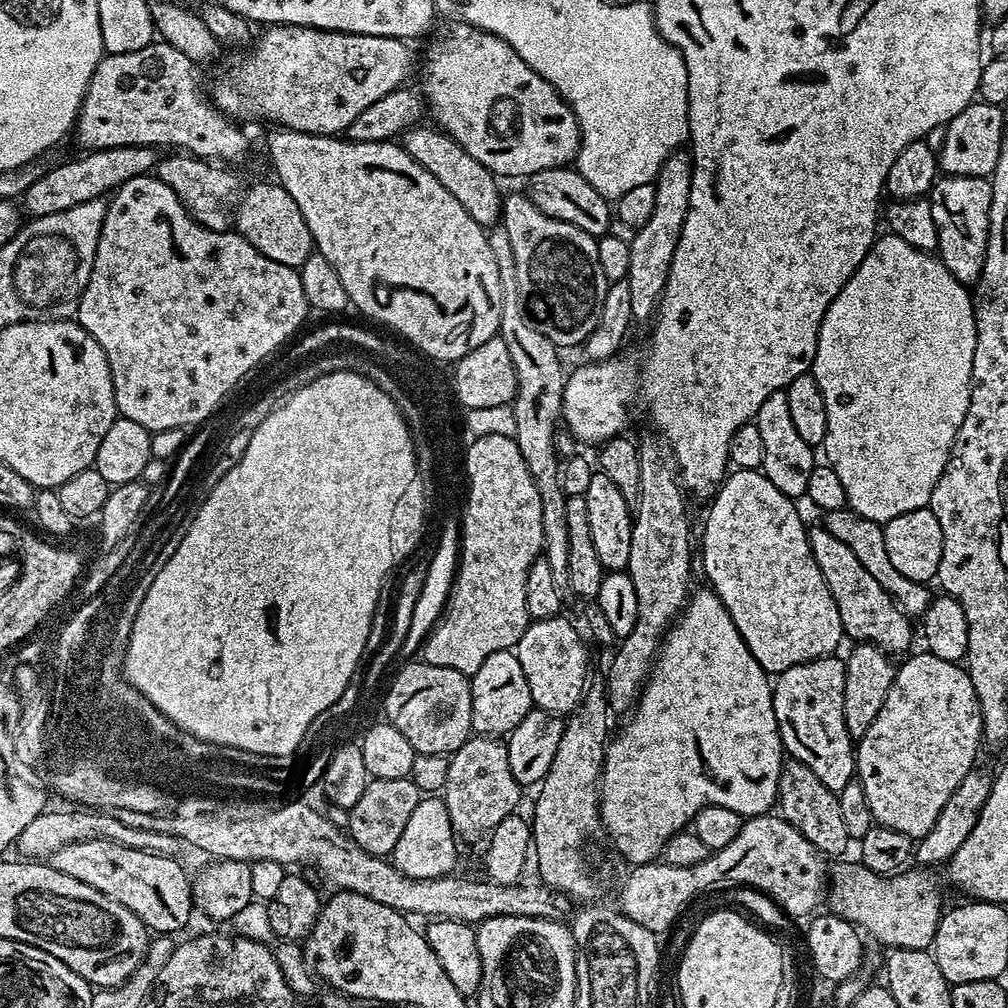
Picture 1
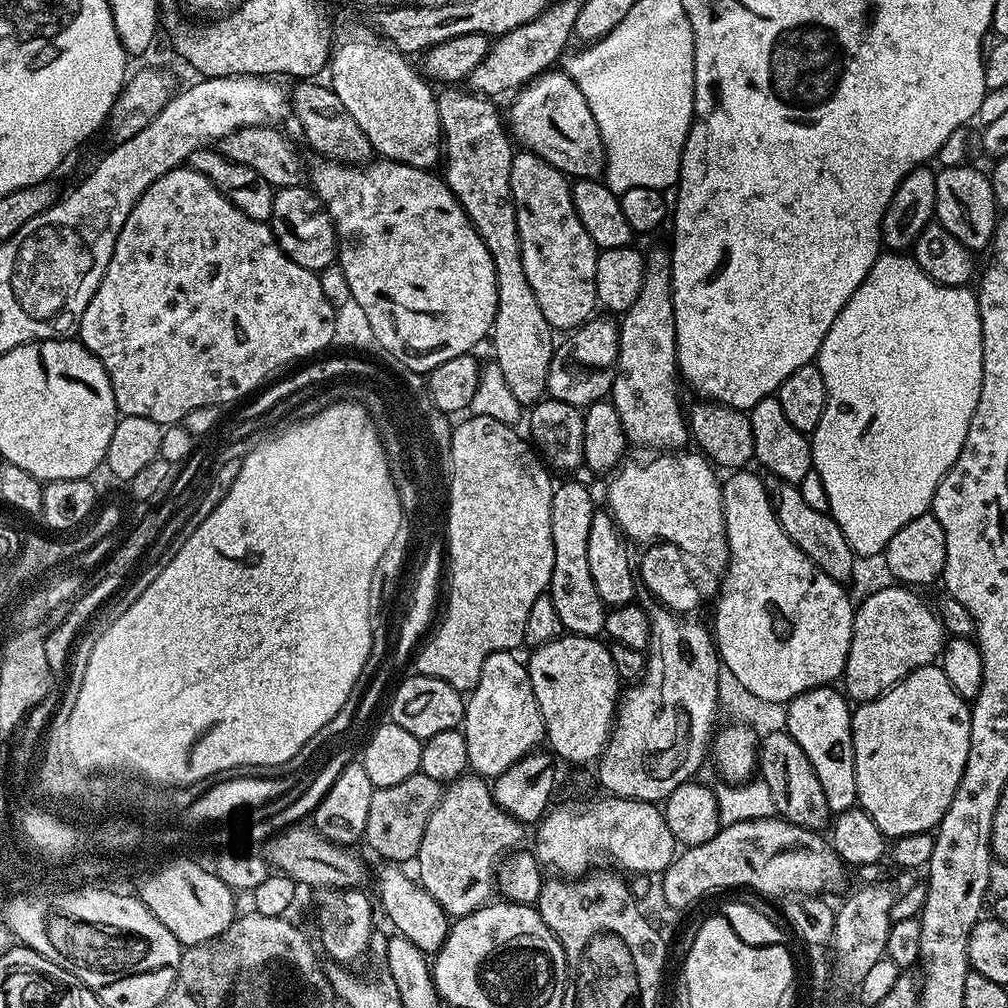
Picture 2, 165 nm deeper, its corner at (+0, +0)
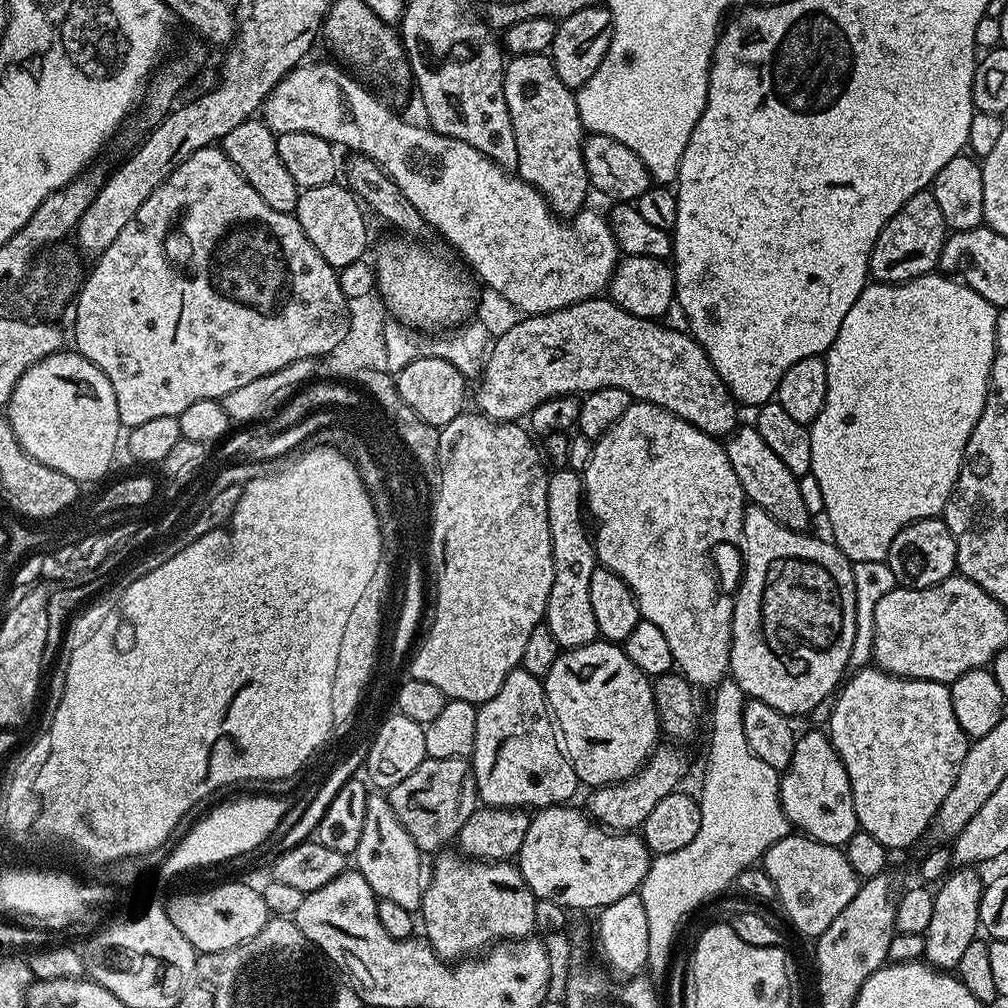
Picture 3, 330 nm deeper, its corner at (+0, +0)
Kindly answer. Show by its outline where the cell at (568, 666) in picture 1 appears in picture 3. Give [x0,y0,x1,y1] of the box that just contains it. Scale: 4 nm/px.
[542,638,662,789]

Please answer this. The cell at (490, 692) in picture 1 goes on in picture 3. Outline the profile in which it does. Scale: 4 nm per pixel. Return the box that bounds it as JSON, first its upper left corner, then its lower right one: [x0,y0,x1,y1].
[470,667,578,810]

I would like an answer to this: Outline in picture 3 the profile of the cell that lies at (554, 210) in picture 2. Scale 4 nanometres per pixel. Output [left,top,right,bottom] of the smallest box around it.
[504,52,590,216]

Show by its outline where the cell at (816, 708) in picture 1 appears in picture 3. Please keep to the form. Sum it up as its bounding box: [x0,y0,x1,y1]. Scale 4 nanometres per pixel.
[780,731,858,846]

